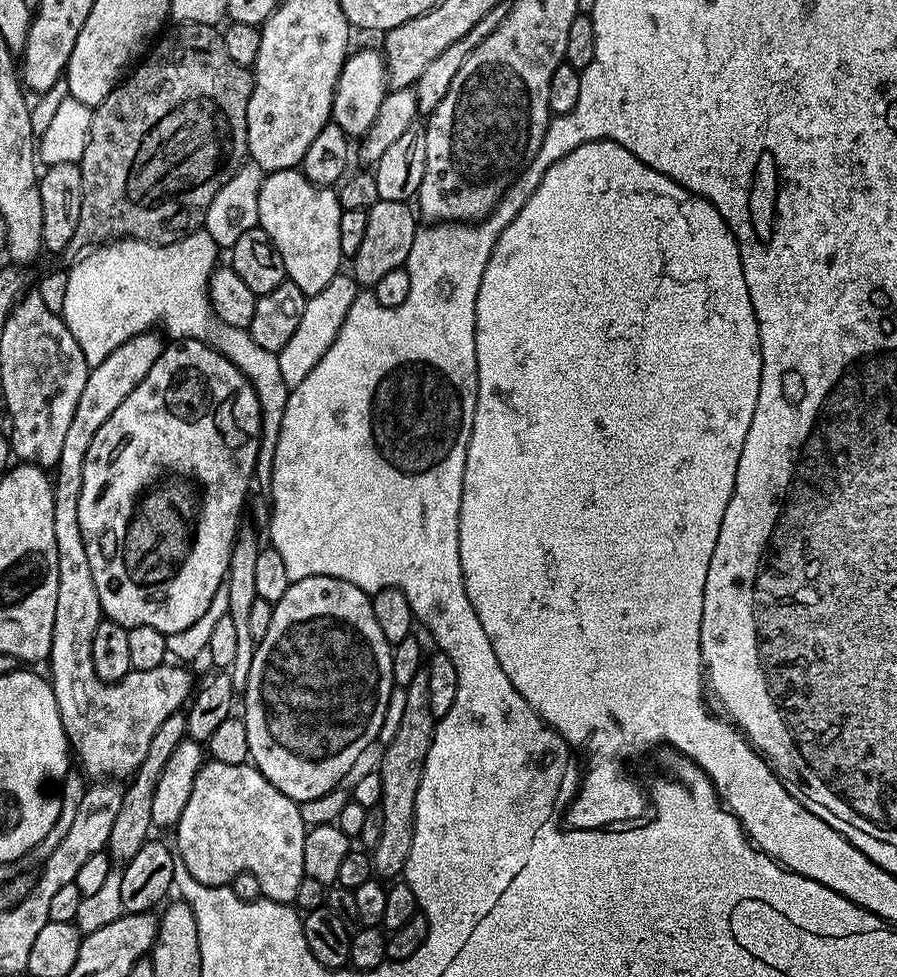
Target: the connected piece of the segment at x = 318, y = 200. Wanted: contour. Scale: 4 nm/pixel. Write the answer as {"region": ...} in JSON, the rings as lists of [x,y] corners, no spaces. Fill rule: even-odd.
{"region":[[[299,167],[269,172],[258,193],[258,226],[282,254],[284,275],[304,292],[305,297],[318,294],[326,282],[341,271],[338,246],[338,218],[341,214],[337,189],[317,186],[305,178]]]}

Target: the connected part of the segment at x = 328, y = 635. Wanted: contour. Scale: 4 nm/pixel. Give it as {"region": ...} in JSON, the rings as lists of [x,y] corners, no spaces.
{"region":[[[311,576],[289,583],[286,594],[278,603],[272,605],[270,630],[266,630],[266,638],[262,638],[256,645],[256,653],[250,664],[250,678],[246,682],[246,690],[242,693],[244,712],[242,719],[246,726],[246,738],[250,741],[251,763],[276,787],[286,794],[286,798],[297,802],[304,800],[320,800],[356,763],[360,755],[373,743],[377,743],[382,730],[382,718],[386,718],[386,706],[390,702],[393,690],[392,683],[392,650],[393,645],[386,642],[386,634],[378,627],[378,618],[374,618],[372,601],[369,593],[358,586],[333,576]]]}

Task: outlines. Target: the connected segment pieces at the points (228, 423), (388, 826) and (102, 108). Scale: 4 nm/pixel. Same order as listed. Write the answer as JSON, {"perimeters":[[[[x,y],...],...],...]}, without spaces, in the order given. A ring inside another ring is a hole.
{"perimeters":[[[[177,340],[171,345],[172,353],[171,348],[170,351],[161,352],[160,360],[154,362],[154,366],[150,366],[150,374],[146,374],[146,378],[142,378],[142,382],[138,382],[134,390],[130,390],[126,402],[122,402],[122,406],[118,406],[118,410],[114,410],[114,414],[110,414],[110,418],[102,422],[98,434],[94,434],[94,442],[90,442],[90,450],[86,450],[86,466],[82,466],[82,498],[78,498],[78,527],[82,530],[82,542],[86,542],[86,558],[90,558],[90,570],[94,574],[94,586],[100,599],[99,611],[104,612],[103,615],[107,619],[118,622],[126,629],[134,626],[154,626],[154,630],[165,634],[186,630],[202,617],[202,614],[206,614],[211,603],[217,602],[218,594],[220,592],[221,595],[222,585],[228,575],[236,532],[242,527],[240,511],[248,500],[248,487],[252,488],[254,484],[260,440],[263,438],[262,410],[259,408],[258,394],[255,393],[251,382],[245,378],[238,379],[237,384],[220,384],[221,361],[215,355],[204,357],[204,347],[206,348],[206,344],[202,340]],[[167,472],[177,472],[180,476],[189,476],[190,479],[197,480],[201,490],[204,491],[204,501],[200,504],[200,517],[196,520],[196,533],[193,536],[192,519],[196,516],[196,504],[192,501],[191,486],[183,484],[180,480],[168,480],[165,484],[150,489],[136,508],[136,499],[159,476],[164,476]]],[[[427,671],[419,672],[414,682],[410,682],[410,686],[404,689],[404,693],[406,694],[406,710],[402,713],[402,722],[394,738],[389,744],[383,745],[384,757],[378,765],[382,784],[378,807],[383,811],[385,821],[382,831],[375,837],[377,839],[376,849],[371,849],[370,852],[373,873],[388,882],[395,881],[403,873],[406,862],[410,858],[410,846],[414,842],[416,829],[418,786],[422,782],[426,754],[432,745],[438,719],[434,710],[430,710],[430,682]]],[[[177,23],[175,27],[169,36],[161,35],[158,40],[160,45],[157,48],[155,45],[116,85],[112,93],[101,104],[92,108],[86,150],[78,162],[82,174],[82,211],[78,214],[78,230],[74,230],[74,238],[70,238],[70,246],[66,250],[67,255],[72,255],[72,258],[110,244],[113,240],[141,240],[147,244],[179,244],[187,241],[203,225],[204,216],[215,195],[249,159],[246,110],[250,106],[253,73],[238,66],[238,62],[234,62],[234,58],[226,54],[224,37],[213,25]]]]}

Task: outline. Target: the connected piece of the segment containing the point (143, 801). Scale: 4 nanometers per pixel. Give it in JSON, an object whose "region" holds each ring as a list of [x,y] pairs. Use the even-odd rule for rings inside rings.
{"region":[[[178,711],[170,714],[170,718],[166,718],[166,722],[162,722],[162,726],[158,726],[154,738],[150,738],[150,747],[146,750],[146,758],[142,758],[142,762],[127,781],[122,794],[122,806],[118,809],[114,826],[110,830],[106,851],[117,865],[128,864],[130,858],[134,858],[134,854],[138,854],[138,850],[142,850],[144,843],[153,835],[154,790],[158,790],[158,778],[162,778],[162,770],[166,766],[166,762],[170,762],[170,754],[174,754],[178,742],[185,740],[187,735],[188,717],[183,711]]]}

